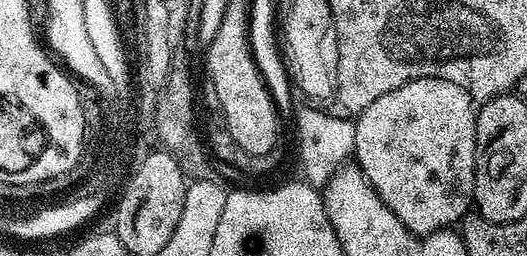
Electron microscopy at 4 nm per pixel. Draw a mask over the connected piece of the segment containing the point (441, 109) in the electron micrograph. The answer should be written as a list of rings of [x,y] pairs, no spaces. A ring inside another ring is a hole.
[[[424,77],[403,83],[403,87],[397,87],[395,91],[387,91],[387,95],[379,95],[371,107],[367,107],[362,113],[355,117],[355,147],[353,148],[355,164],[361,173],[371,183],[373,190],[395,211],[395,215],[405,224],[410,231],[418,235],[427,233],[438,233],[440,229],[448,229],[456,226],[470,212],[475,201],[475,167],[477,166],[477,115],[475,112],[475,102],[469,96],[468,89],[459,87],[459,83],[451,83],[447,79],[438,77]]]

